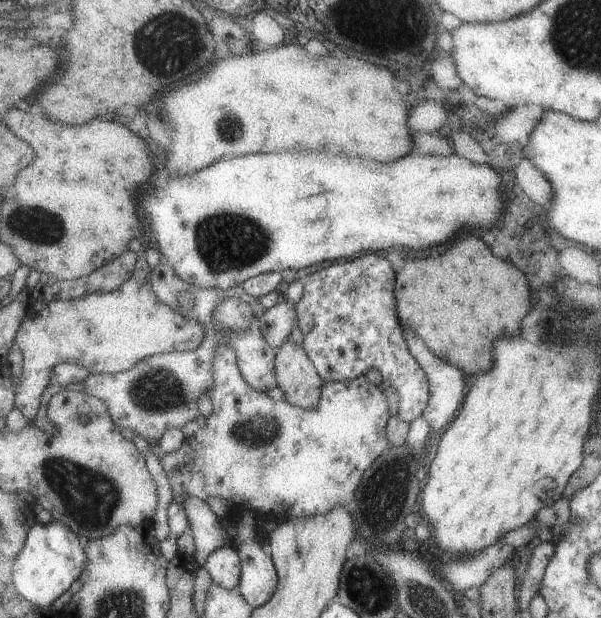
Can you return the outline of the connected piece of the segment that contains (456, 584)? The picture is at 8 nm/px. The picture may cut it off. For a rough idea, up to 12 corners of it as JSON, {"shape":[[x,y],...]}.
{"shape":[[497,542],[441,567],[454,592],[478,588],[515,562],[515,547]]}

